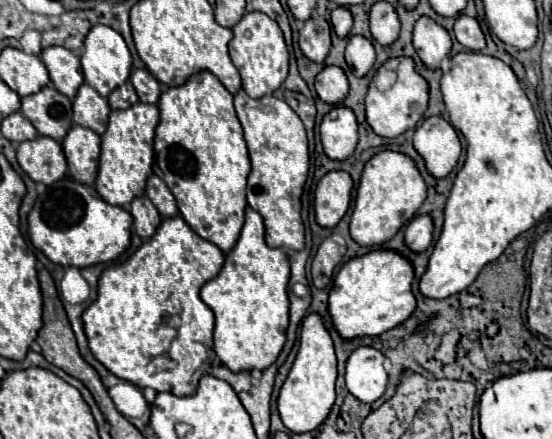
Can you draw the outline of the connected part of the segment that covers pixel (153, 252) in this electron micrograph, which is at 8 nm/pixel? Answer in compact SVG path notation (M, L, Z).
M181 216L165 218L157 232L143 242L121 266L105 268L99 276L97 300L83 312L83 328L93 356L117 378L127 380L139 388L153 388L155 392L171 392L175 396L189 396L195 392L199 378L209 372L215 360L211 308L201 300L199 290L205 282L215 278L223 266L223 252L195 234Z

